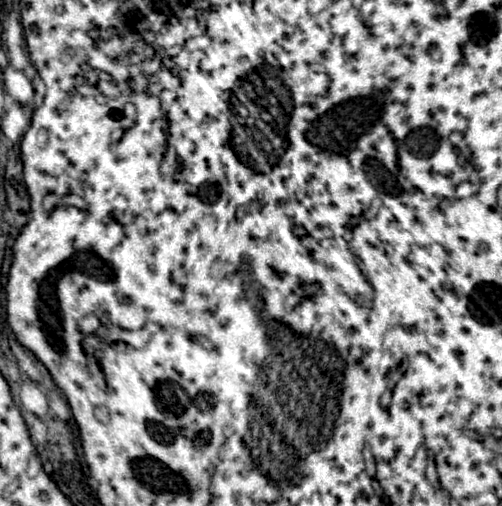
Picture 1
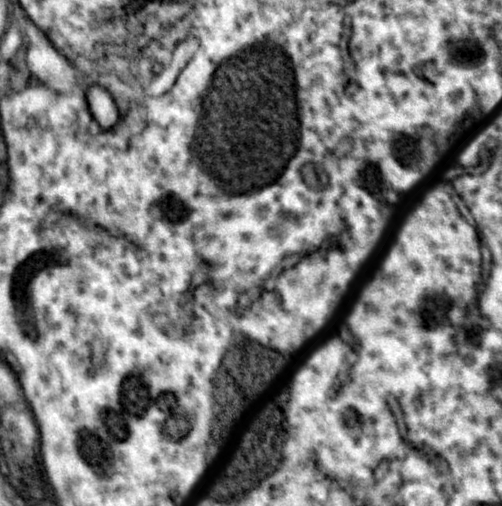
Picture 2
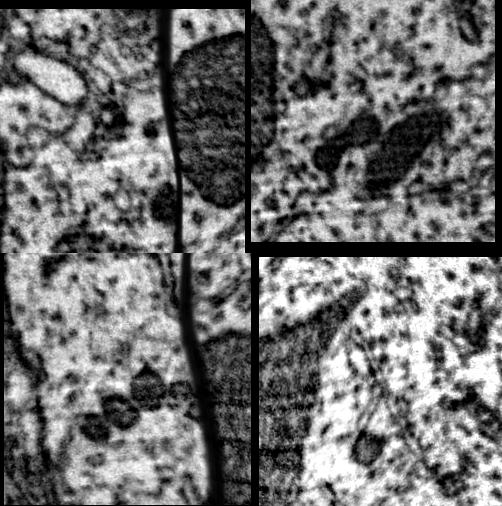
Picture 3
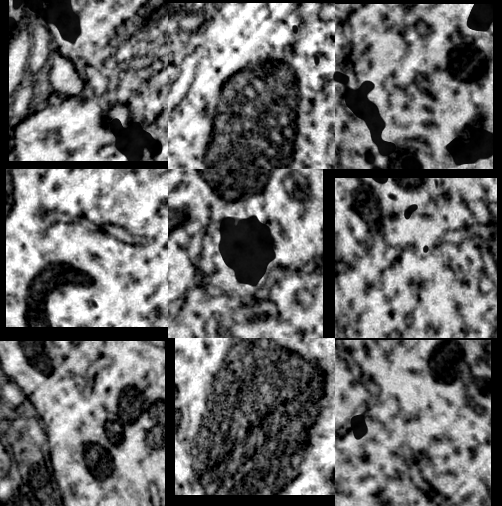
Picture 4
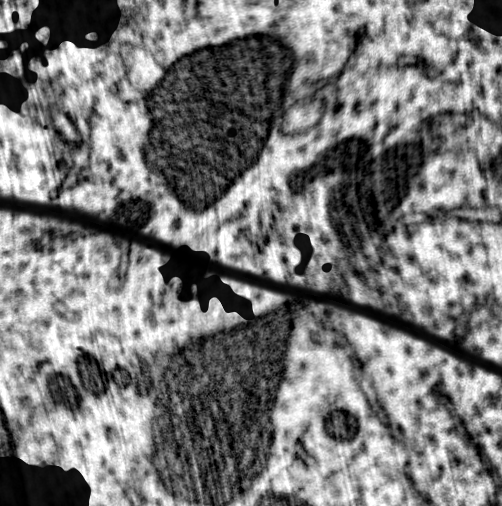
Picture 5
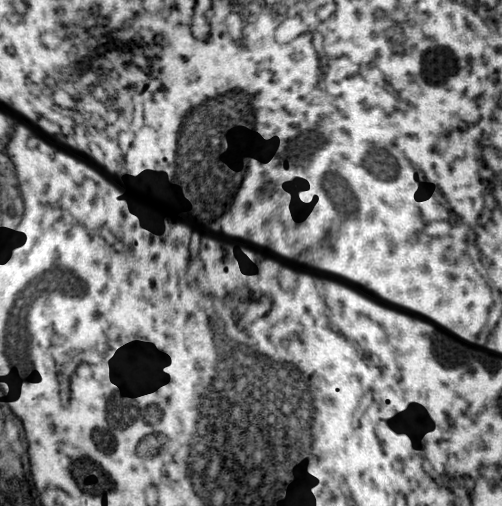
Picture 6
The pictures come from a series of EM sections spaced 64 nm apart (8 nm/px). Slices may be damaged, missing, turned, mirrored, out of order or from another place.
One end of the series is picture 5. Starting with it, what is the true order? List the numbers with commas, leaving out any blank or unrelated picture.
5, 3, 2, 4, 6, 1

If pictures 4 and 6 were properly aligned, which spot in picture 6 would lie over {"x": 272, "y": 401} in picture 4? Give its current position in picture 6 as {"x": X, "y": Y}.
{"x": 266, "y": 407}

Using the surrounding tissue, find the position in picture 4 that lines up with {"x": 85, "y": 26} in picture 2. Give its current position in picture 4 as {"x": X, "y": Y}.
{"x": 109, "y": 44}

